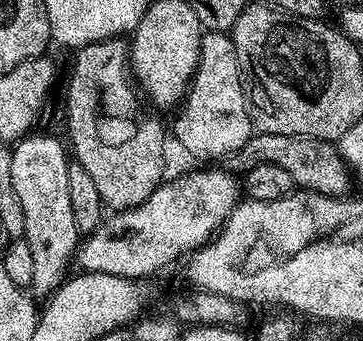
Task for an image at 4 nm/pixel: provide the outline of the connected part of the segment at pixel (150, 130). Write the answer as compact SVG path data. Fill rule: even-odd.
M109 39L77 48L72 78L68 81L68 137L72 140L71 156L75 164L86 167L91 181L98 187L98 195L112 211L138 207L143 201L150 199L150 195L166 177L164 129L156 118L143 113L136 102L136 95L132 91L134 87L127 71L126 45L122 42L120 39Z

